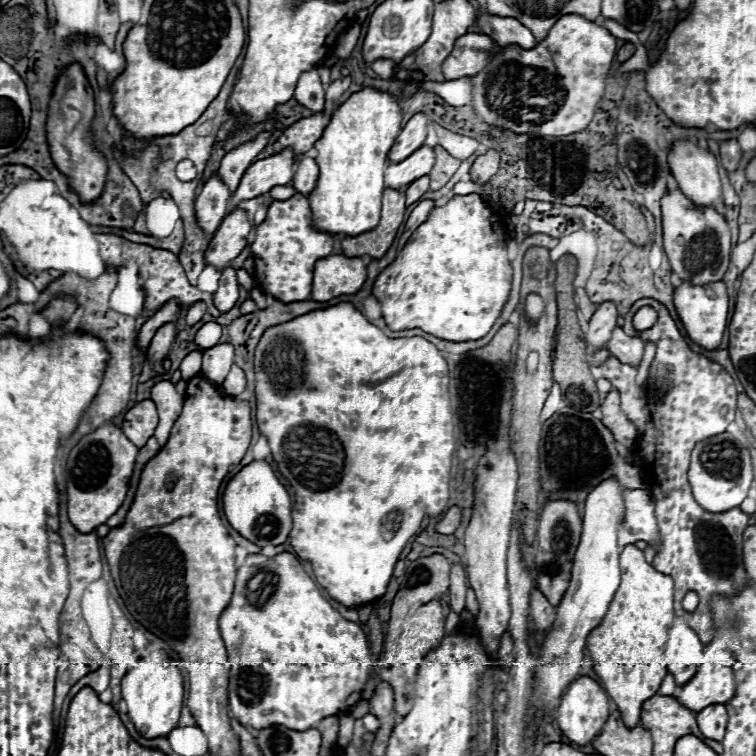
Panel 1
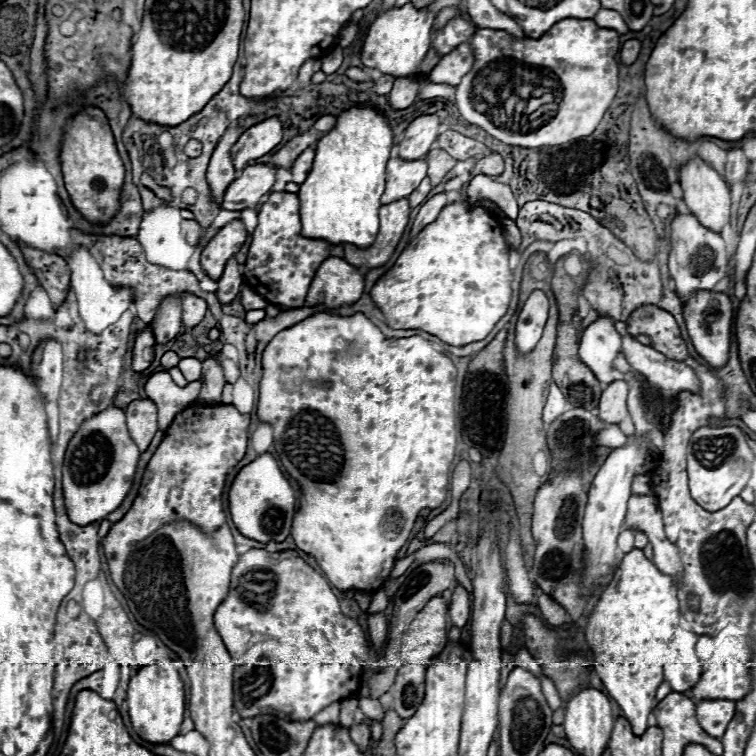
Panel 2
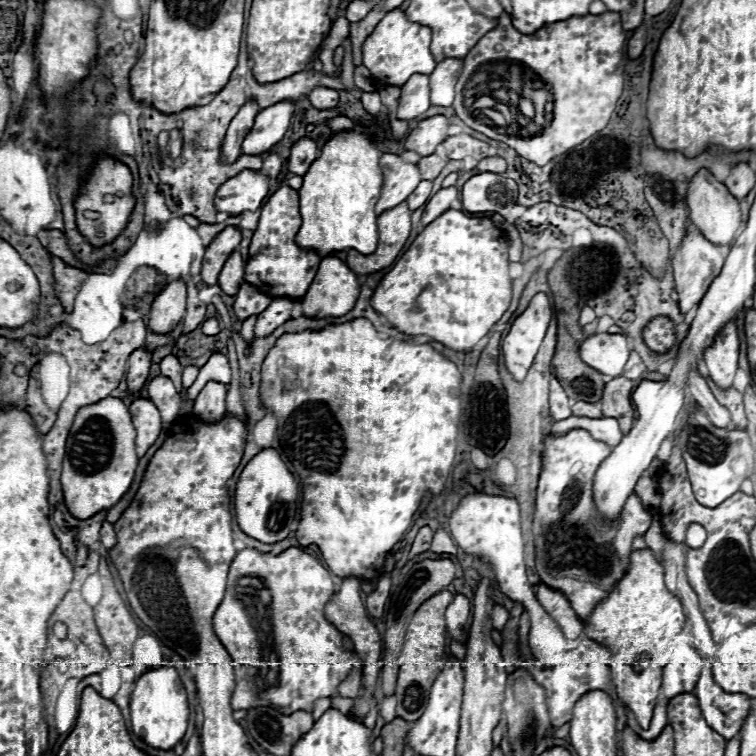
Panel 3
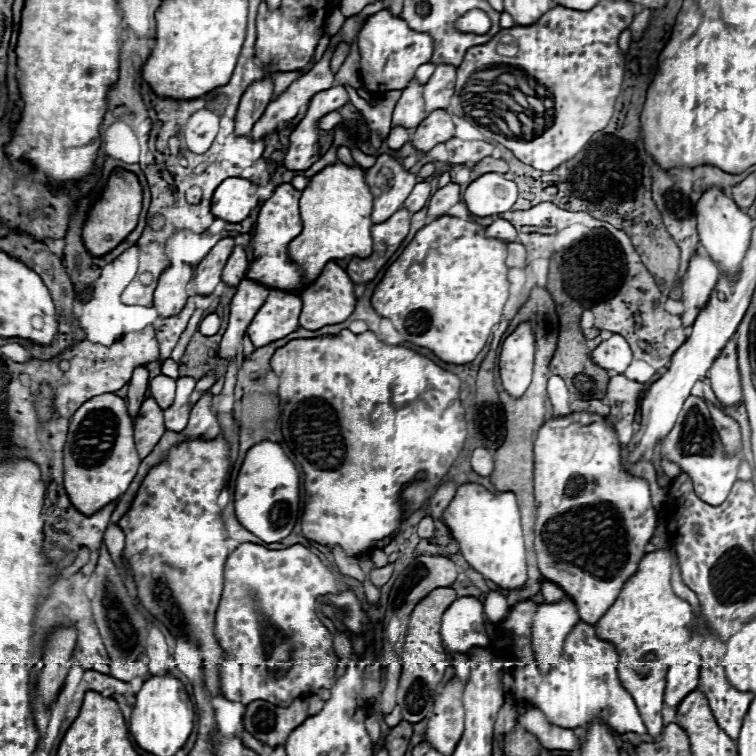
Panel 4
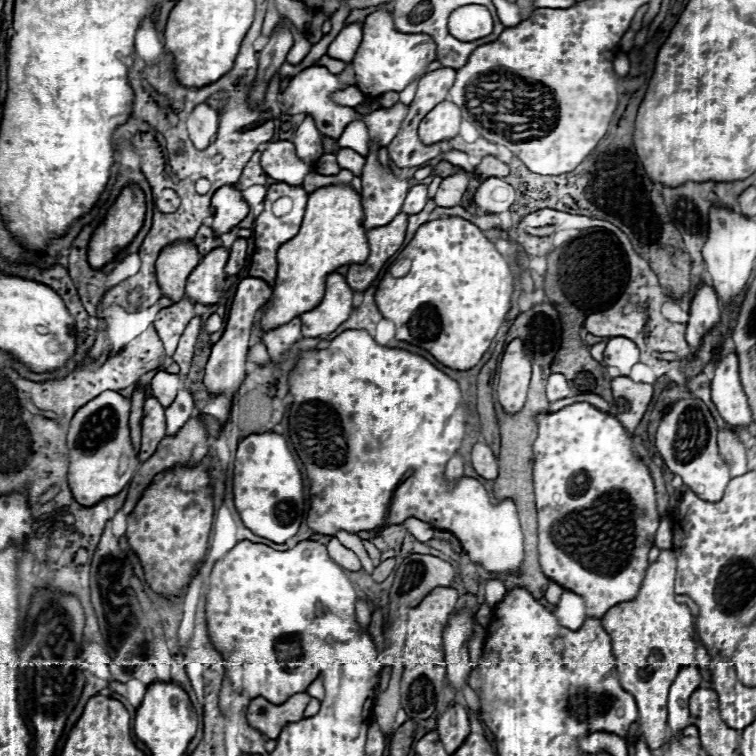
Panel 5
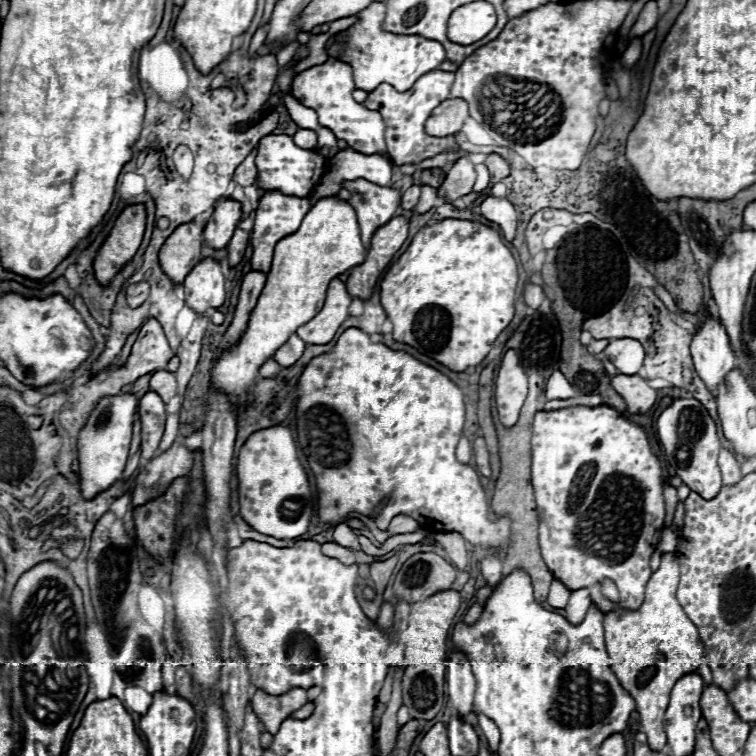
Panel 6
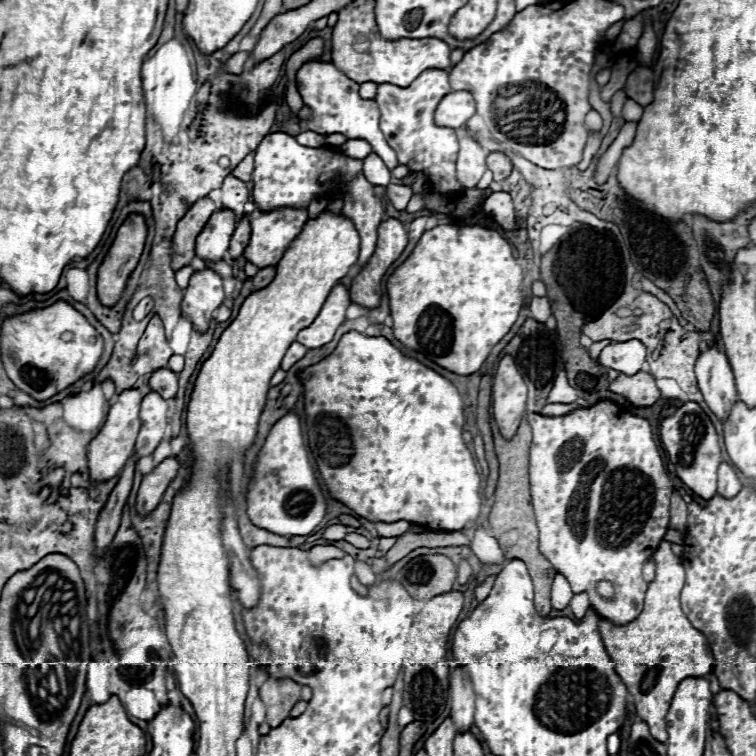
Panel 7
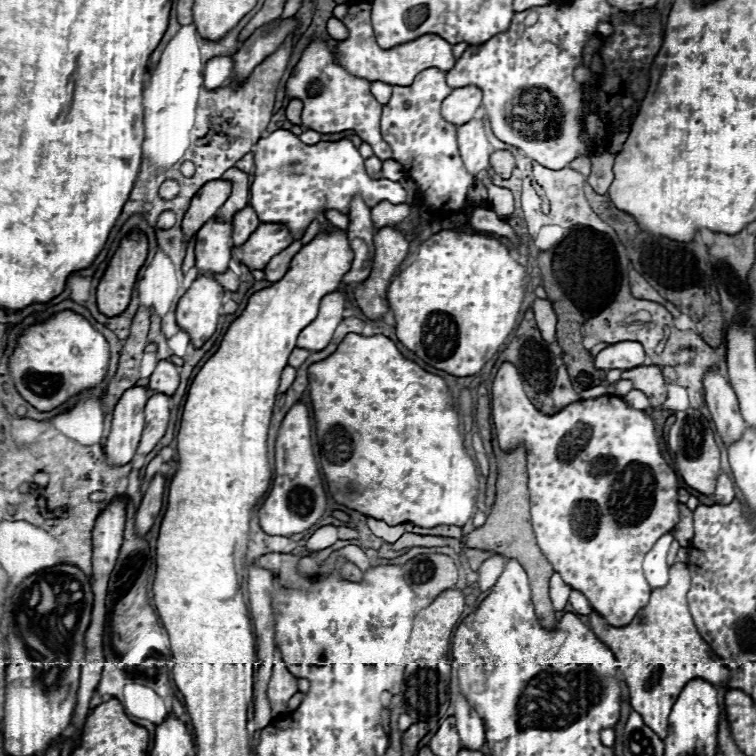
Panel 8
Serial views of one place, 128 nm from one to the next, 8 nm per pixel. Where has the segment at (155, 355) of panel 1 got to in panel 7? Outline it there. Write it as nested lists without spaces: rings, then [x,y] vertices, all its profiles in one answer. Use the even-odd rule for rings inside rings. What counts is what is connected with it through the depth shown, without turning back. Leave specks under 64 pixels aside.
[[[204,198],[204,200],[194,202],[192,208],[184,214],[184,218],[178,222],[178,228],[172,240],[172,268],[174,270],[192,262],[196,236],[202,232],[204,224],[216,210],[218,210],[216,204],[210,198]]]

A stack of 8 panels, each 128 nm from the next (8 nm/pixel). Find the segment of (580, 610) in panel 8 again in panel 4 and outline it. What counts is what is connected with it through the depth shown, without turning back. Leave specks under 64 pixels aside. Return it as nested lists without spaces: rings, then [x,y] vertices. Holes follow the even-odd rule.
[[[572,598],[538,606],[532,624],[532,646],[540,670],[546,672],[560,662],[562,644],[578,622],[580,616]]]

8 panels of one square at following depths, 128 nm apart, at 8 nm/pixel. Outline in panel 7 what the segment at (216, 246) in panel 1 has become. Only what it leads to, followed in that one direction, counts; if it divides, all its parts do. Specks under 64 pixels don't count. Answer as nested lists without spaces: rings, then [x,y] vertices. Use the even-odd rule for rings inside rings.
[[[212,270],[194,272],[182,300],[182,314],[194,324],[198,332],[206,332],[212,312],[224,302],[222,278]]]

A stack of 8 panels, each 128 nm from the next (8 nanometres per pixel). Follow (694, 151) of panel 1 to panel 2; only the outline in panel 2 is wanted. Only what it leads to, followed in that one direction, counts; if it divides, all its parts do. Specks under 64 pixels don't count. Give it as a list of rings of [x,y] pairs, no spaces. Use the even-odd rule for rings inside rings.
[[[694,158],[680,170],[680,186],[684,190],[684,202],[690,208],[690,212],[712,232],[722,232],[724,226],[730,222],[730,188],[720,178],[720,174],[710,168],[704,160]]]

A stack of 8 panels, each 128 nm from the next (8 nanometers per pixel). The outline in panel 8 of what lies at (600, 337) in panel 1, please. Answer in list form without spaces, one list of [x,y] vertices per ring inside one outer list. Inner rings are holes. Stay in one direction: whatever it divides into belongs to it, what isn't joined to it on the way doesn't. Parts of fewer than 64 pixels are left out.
[[[616,342],[606,346],[604,350],[598,352],[598,356],[594,358],[596,368],[600,370],[630,370],[636,366],[644,364],[644,348],[638,342]]]

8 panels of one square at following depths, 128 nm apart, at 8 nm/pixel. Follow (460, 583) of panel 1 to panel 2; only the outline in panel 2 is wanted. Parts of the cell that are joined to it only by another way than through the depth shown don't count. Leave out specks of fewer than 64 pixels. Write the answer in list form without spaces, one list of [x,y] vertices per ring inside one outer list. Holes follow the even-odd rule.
[[[460,584],[454,588],[454,594],[452,594],[450,618],[456,628],[462,628],[470,618],[470,598],[468,598],[468,592]]]

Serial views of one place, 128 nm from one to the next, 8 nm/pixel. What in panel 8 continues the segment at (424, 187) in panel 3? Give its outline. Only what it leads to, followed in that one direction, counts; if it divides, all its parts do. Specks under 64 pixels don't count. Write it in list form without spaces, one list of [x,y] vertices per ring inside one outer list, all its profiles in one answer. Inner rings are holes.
[[[274,130],[256,142],[254,164],[256,172],[250,186],[250,206],[256,210],[260,222],[284,224],[294,240],[302,238],[318,214],[330,210],[348,214],[348,204],[354,196],[360,196],[370,208],[382,200],[390,200],[392,204],[406,202],[406,192],[398,182],[386,178],[374,180],[366,174],[364,158],[350,140],[308,146],[290,130]]]

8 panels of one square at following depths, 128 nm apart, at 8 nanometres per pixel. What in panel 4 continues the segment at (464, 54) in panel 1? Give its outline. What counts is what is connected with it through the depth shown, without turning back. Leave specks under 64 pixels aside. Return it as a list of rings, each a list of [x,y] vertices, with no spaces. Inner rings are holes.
[[[448,64],[436,66],[430,80],[424,84],[424,110],[438,110],[448,108],[450,96],[454,94],[454,82],[456,82],[456,68]]]

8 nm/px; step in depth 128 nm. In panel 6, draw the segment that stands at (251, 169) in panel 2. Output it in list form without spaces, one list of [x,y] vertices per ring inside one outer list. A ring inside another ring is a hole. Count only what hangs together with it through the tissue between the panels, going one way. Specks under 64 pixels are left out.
[[[224,200],[220,206],[216,206],[212,218],[204,226],[204,244],[214,250],[226,248],[234,230],[238,228],[240,216],[240,204],[236,204],[234,200]]]

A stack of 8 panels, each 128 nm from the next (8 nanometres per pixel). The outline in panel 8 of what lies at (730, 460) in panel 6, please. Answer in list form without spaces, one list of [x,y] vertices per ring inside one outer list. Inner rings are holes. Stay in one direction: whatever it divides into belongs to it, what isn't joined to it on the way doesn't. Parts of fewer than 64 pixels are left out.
[[[726,474],[718,476],[718,484],[716,484],[716,492],[714,492],[714,500],[716,504],[730,504],[734,500],[734,486],[732,480]]]

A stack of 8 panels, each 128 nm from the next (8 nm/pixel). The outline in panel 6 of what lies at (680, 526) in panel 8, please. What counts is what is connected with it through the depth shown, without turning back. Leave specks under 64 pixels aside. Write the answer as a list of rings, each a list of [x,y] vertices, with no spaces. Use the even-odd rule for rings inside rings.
[[[664,484],[664,498],[666,498],[666,526],[672,524],[672,518],[674,518],[674,512],[676,512],[676,506],[678,506],[678,492],[674,486],[670,484]]]

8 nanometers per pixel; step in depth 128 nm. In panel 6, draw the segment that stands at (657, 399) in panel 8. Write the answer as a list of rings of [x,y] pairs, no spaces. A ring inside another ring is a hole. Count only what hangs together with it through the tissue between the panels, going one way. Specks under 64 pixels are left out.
[[[618,374],[612,378],[612,386],[626,400],[626,412],[630,414],[644,414],[656,402],[656,390],[650,388],[648,380],[640,378],[638,374]]]

